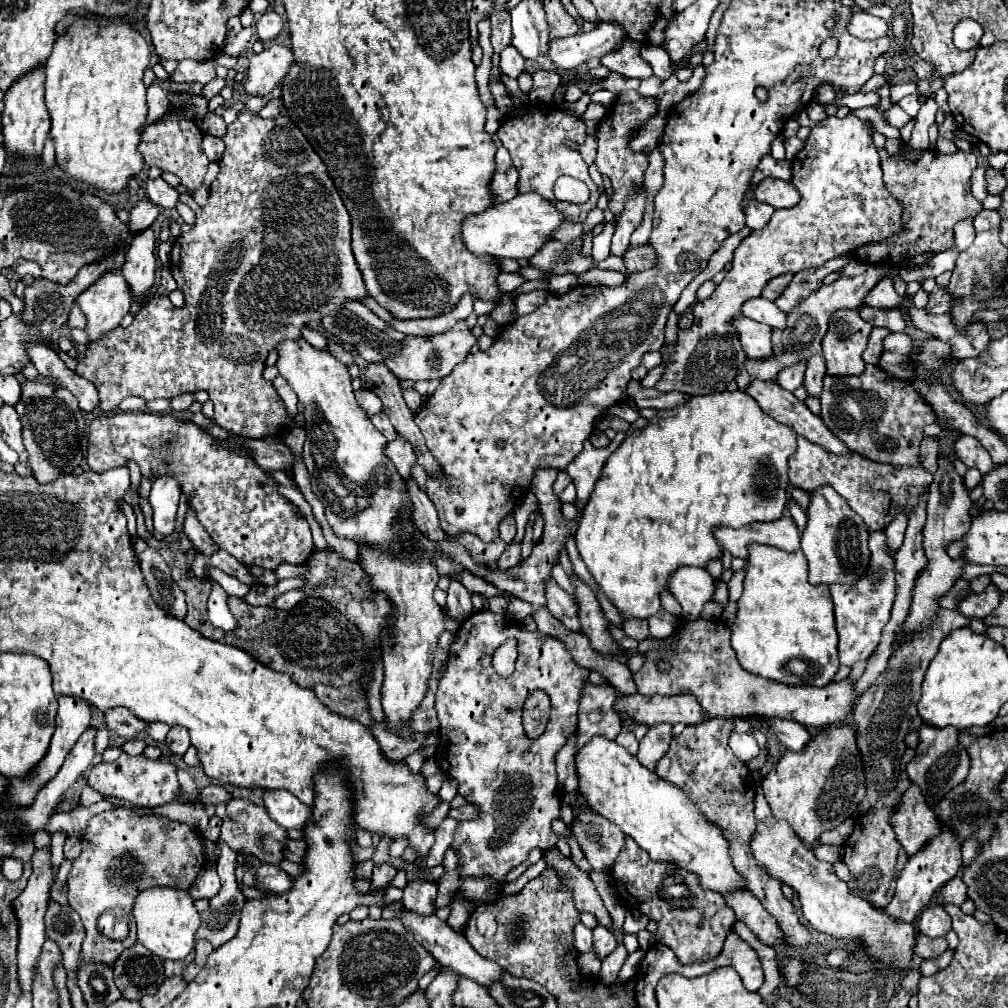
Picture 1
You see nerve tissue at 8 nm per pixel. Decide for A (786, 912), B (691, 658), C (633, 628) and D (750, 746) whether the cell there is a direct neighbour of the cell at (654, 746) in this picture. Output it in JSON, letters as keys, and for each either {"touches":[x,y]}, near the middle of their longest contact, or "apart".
{"A":{"touches":[663,753]},"B":"apart","C":"apart","D":"apart"}

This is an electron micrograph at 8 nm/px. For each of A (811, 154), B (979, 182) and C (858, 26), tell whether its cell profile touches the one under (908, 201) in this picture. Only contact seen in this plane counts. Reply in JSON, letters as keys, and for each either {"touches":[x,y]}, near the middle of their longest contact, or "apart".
{"A":{"touches":[893,198]},"B":{"touches":[970,187]},"C":"apart"}

